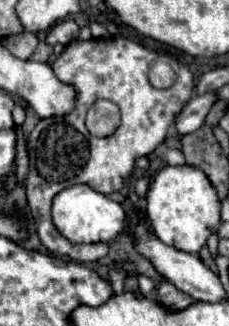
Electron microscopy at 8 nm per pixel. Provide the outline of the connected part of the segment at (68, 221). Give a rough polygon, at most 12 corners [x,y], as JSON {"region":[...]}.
{"region":[[86,184],[54,196],[52,220],[76,244],[110,242],[126,212]]}

